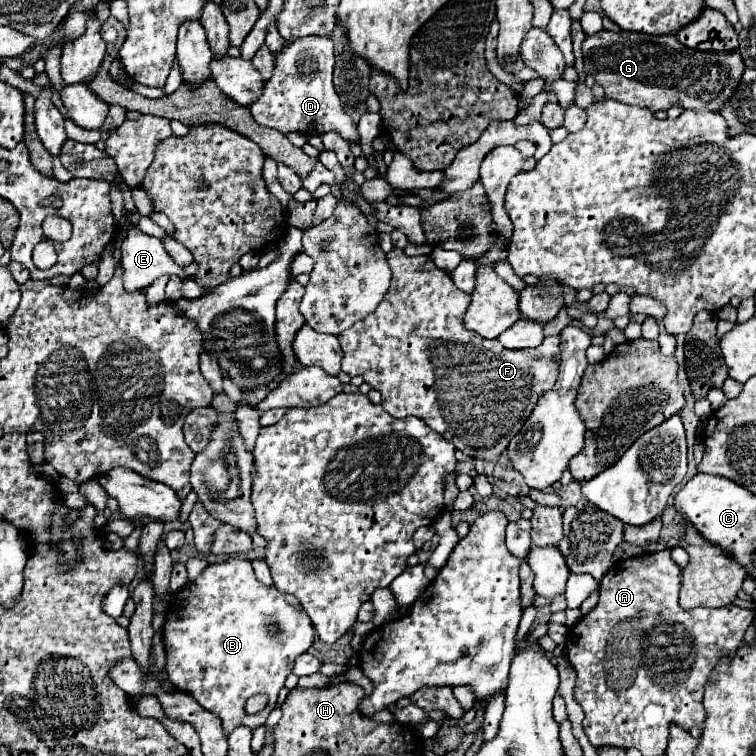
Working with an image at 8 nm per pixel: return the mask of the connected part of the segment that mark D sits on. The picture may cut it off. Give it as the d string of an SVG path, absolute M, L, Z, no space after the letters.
M301 37L301 41L287 41L283 53L277 57L271 79L263 87L263 93L249 105L253 119L259 125L273 127L285 135L291 131L321 135L335 129L343 139L357 141L357 125L345 113L331 81L333 63L333 41L329 37Z

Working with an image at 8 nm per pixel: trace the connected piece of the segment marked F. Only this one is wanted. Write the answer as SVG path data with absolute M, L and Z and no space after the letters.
M391 249L387 253L387 261L393 271L391 289L385 293L375 313L357 321L339 335L343 349L343 371L351 377L361 375L373 389L377 389L383 395L381 405L389 415L397 419L409 415L421 417L461 453L485 461L499 459L511 437L523 427L535 409L539 397L557 381L557 337L545 337L543 343L533 349L509 351L497 339L485 339L463 329L463 315L469 307L469 295L457 289L451 275L435 267L431 257L409 257L401 249Z

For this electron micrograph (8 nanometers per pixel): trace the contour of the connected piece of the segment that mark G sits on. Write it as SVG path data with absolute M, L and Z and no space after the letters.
M599 31L587 35L583 45L583 69L593 75L605 89L605 97L625 105L645 107L651 113L671 105L687 111L719 111L727 105L745 65L741 53L733 51L699 51L677 41L675 35L647 35L635 31Z

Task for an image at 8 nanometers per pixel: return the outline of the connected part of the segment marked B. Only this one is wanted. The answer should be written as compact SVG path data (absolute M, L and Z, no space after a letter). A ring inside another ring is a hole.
M233 557L225 563L209 565L195 581L187 583L179 593L173 595L173 605L167 607L163 639L167 651L169 681L179 691L185 691L195 697L201 707L221 717L223 729L225 733L229 733L237 725L247 725L251 729L265 725L267 715L275 707L285 677L293 669L295 657L311 647L315 639L315 629L309 621L309 615L299 605L297 597L281 593L277 587L265 587L257 581L251 561ZM257 693L265 693L269 697L269 703L263 711L247 715L245 701Z

